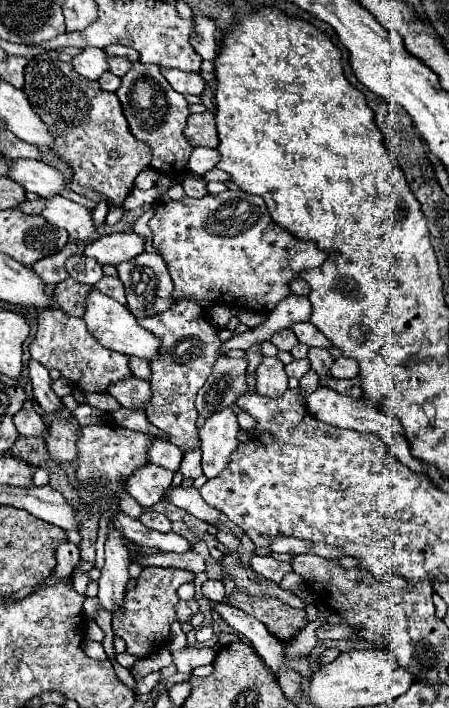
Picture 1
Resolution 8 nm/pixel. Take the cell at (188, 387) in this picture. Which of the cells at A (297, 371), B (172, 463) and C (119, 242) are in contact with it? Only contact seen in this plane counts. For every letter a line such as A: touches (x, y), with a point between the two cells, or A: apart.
A: apart
B: touches (174, 445)
C: apart

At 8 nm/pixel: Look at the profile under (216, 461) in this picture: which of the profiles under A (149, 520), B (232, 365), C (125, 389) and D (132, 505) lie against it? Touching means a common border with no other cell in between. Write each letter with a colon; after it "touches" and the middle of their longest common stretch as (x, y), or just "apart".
A: apart
B: touches (217, 411)
C: apart
D: apart

